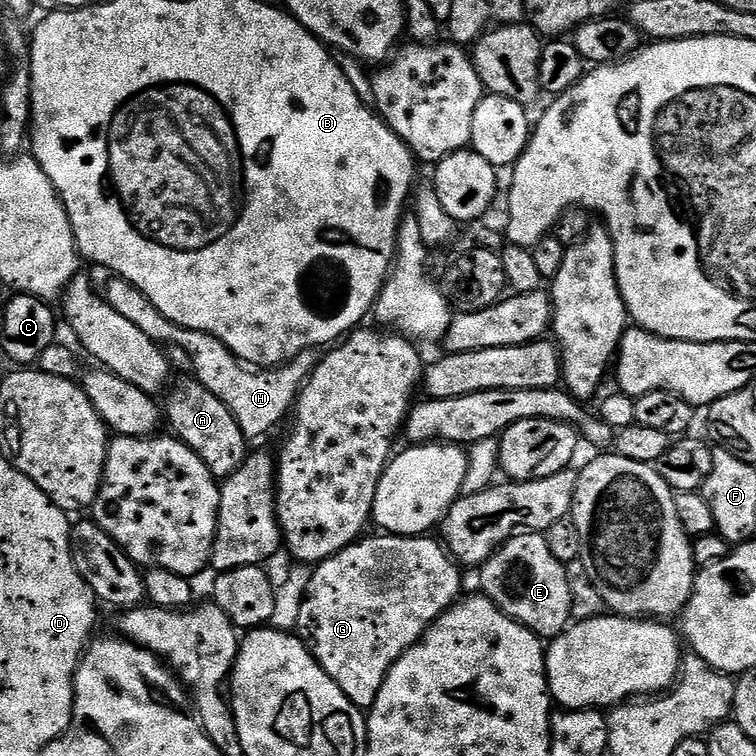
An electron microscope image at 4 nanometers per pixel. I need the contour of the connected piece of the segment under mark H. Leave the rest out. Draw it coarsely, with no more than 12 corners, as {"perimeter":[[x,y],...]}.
{"perimeter":[[142,290],[106,299],[146,338],[192,356],[200,381],[256,442],[293,411],[318,363],[253,370],[218,338],[180,328]]}

